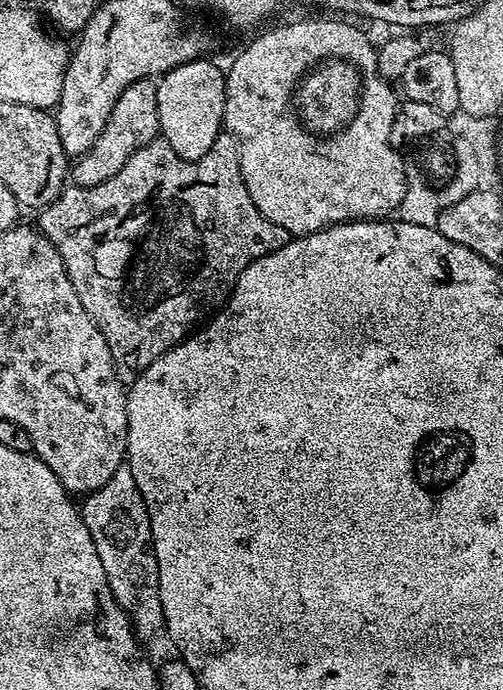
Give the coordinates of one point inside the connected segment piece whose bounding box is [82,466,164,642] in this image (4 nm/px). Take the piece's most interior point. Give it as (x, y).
(116, 514)

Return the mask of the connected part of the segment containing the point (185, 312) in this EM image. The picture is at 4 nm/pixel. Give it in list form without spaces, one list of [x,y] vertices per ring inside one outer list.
[[[221,130],[214,146],[205,156],[197,160],[187,160],[178,154],[174,154],[174,150],[162,138],[151,140],[149,144],[143,144],[129,158],[126,166],[122,166],[122,170],[118,170],[118,174],[114,174],[114,178],[89,188],[65,187],[64,192],[57,198],[56,202],[43,209],[39,216],[38,227],[40,231],[55,244],[68,271],[70,282],[74,282],[74,290],[78,294],[86,314],[90,314],[92,321],[100,327],[106,342],[110,346],[110,354],[116,367],[116,376],[125,386],[133,384],[140,377],[144,368],[150,366],[150,362],[154,362],[159,356],[166,354],[174,345],[185,339],[201,323],[200,315],[204,315],[204,318],[211,317],[227,301],[230,295],[228,287],[236,283],[242,274],[242,270],[246,270],[246,266],[250,266],[258,258],[286,246],[290,239],[290,233],[286,229],[270,222],[270,218],[263,216],[258,210],[258,206],[254,206],[254,198],[250,198],[250,190],[246,190],[246,182],[242,178],[240,143],[227,130]]]

